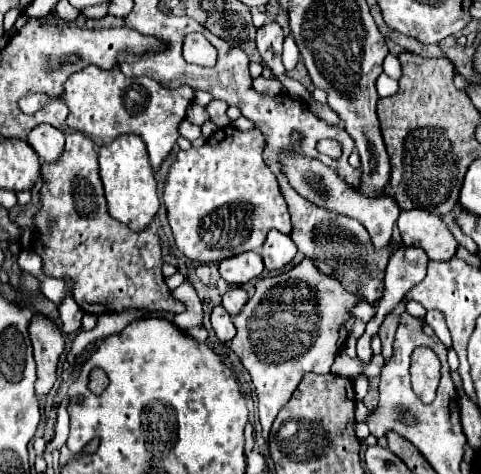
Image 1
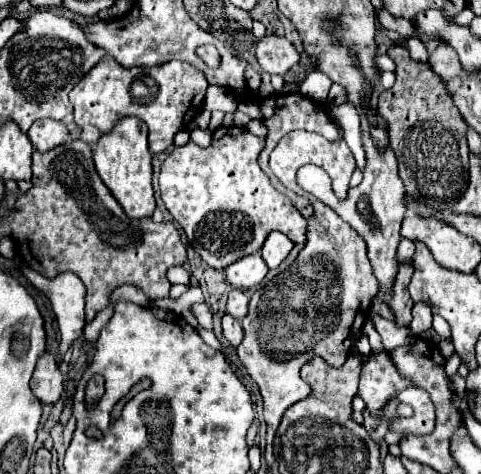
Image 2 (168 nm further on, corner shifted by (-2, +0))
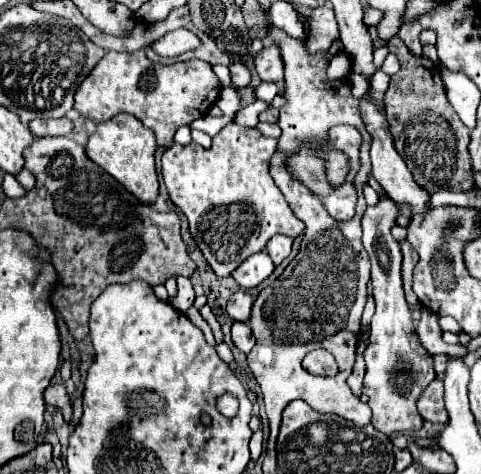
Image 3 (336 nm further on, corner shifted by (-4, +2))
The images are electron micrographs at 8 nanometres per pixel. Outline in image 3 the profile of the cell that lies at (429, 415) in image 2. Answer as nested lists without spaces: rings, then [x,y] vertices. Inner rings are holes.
[[[441,379],[431,381],[431,385],[419,397],[417,407],[425,421],[431,421],[431,423],[447,423],[449,421],[447,409],[443,405],[443,381]]]

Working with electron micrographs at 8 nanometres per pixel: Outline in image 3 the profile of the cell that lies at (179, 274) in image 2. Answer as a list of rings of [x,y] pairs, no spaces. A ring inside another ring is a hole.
[[[177,277],[177,285],[179,285],[179,291],[177,291],[175,297],[169,299],[169,303],[175,309],[185,313],[193,305],[193,301],[195,301],[195,291],[193,291],[193,285],[191,285],[191,281],[187,277]]]

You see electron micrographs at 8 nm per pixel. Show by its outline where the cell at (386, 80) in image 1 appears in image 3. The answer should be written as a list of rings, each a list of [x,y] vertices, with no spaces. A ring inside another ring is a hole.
[[[377,71],[377,73],[371,77],[371,87],[369,87],[369,89],[373,89],[373,93],[375,93],[377,97],[381,97],[381,95],[387,91],[387,85],[389,85],[389,75],[385,75],[383,71]]]

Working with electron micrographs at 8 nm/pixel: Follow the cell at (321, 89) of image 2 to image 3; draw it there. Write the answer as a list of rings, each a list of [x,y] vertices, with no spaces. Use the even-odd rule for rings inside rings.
[[[339,51],[331,61],[329,61],[329,69],[327,69],[327,77],[329,79],[345,79],[349,73],[349,55],[345,51]]]

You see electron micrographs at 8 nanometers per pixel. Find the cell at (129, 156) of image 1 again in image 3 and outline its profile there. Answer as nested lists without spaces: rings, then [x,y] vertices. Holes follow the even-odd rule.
[[[119,113],[105,123],[97,125],[97,131],[89,135],[85,153],[103,171],[115,177],[129,193],[133,193],[141,203],[153,203],[159,193],[159,177],[155,169],[155,133],[149,131],[135,115]]]

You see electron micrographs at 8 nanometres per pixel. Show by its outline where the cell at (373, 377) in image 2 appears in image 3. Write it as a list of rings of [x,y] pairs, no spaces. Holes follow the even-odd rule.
[[[381,199],[377,207],[367,207],[363,215],[363,245],[371,257],[373,297],[377,305],[377,311],[369,325],[369,347],[363,353],[363,359],[367,363],[363,395],[369,397],[371,425],[385,435],[409,429],[419,431],[423,427],[423,417],[417,411],[417,397],[435,379],[433,357],[417,339],[411,309],[403,295],[401,249],[391,235],[391,227],[395,225],[397,215],[399,211],[391,199]]]

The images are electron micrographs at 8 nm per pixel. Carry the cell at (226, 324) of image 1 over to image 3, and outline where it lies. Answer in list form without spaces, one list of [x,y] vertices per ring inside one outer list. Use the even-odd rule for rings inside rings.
[[[233,323],[233,329],[231,329],[231,337],[233,337],[233,343],[235,343],[235,347],[239,349],[239,351],[243,351],[245,355],[253,349],[253,345],[255,345],[255,339],[253,339],[253,333],[251,333],[251,329],[249,329],[249,325],[245,325],[245,323]]]

